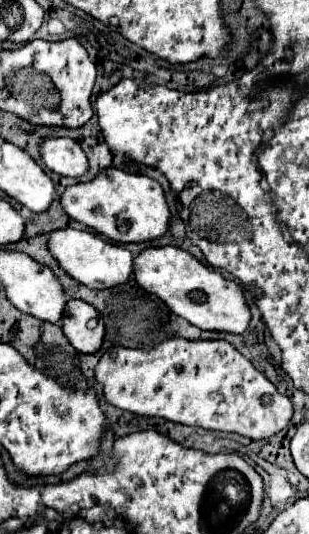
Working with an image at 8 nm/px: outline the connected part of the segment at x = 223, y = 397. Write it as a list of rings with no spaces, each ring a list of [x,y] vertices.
[[[171,338],[171,340],[163,340],[159,344],[155,344],[151,350],[141,350],[141,348],[123,348],[123,346],[111,346],[99,360],[99,364],[95,366],[95,380],[103,386],[103,396],[105,400],[121,410],[139,414],[139,416],[159,416],[171,422],[179,422],[179,424],[187,424],[187,426],[199,426],[199,428],[207,428],[207,430],[221,430],[221,432],[235,432],[241,434],[245,438],[251,440],[265,440],[271,434],[283,430],[293,414],[293,406],[291,400],[283,394],[277,392],[277,388],[263,376],[263,372],[259,372],[241,352],[237,352],[229,342],[225,340],[185,340],[185,338]]]

